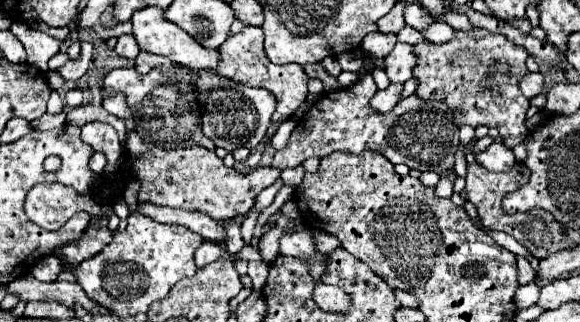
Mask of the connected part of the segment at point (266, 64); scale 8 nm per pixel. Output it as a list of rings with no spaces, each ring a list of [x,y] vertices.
[[[244,26],[242,32],[230,36],[218,52],[220,52],[220,62],[218,62],[216,74],[230,78],[248,88],[266,88],[268,92],[272,92],[276,96],[276,112],[272,114],[272,122],[288,120],[298,110],[298,106],[306,100],[306,96],[308,96],[306,72],[302,70],[300,64],[280,64],[278,66],[268,60],[266,50],[264,50],[262,28]]]

